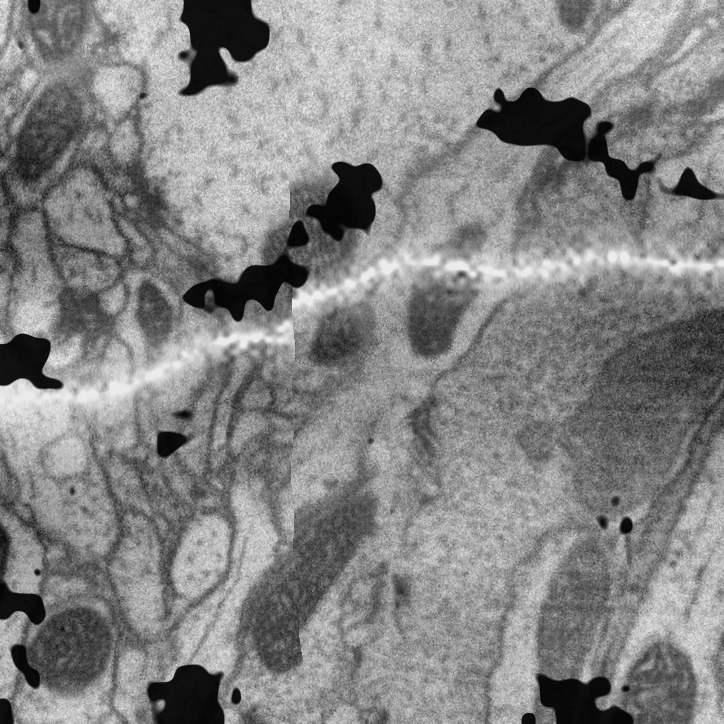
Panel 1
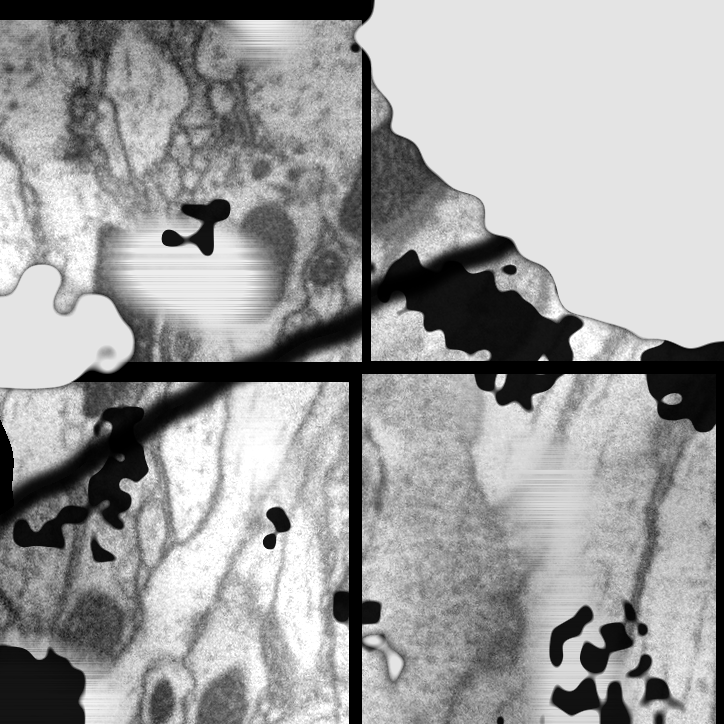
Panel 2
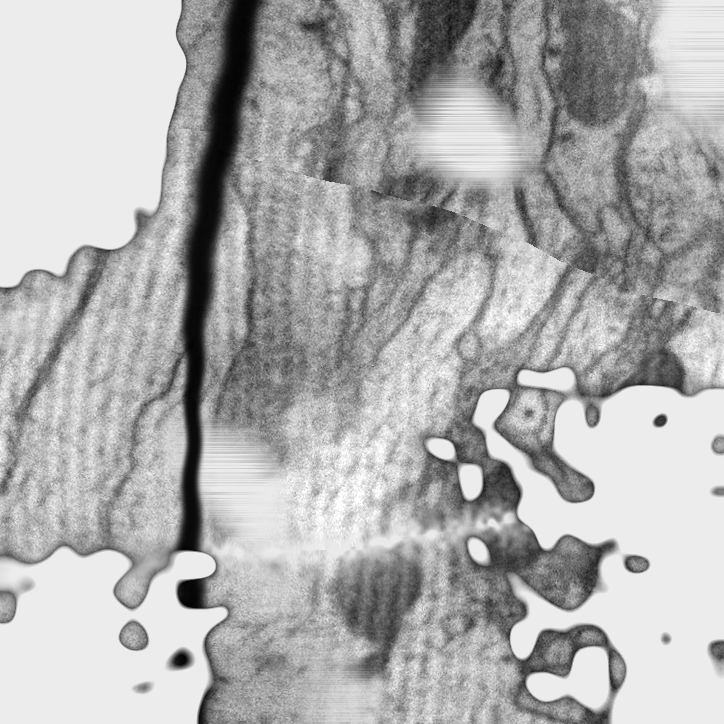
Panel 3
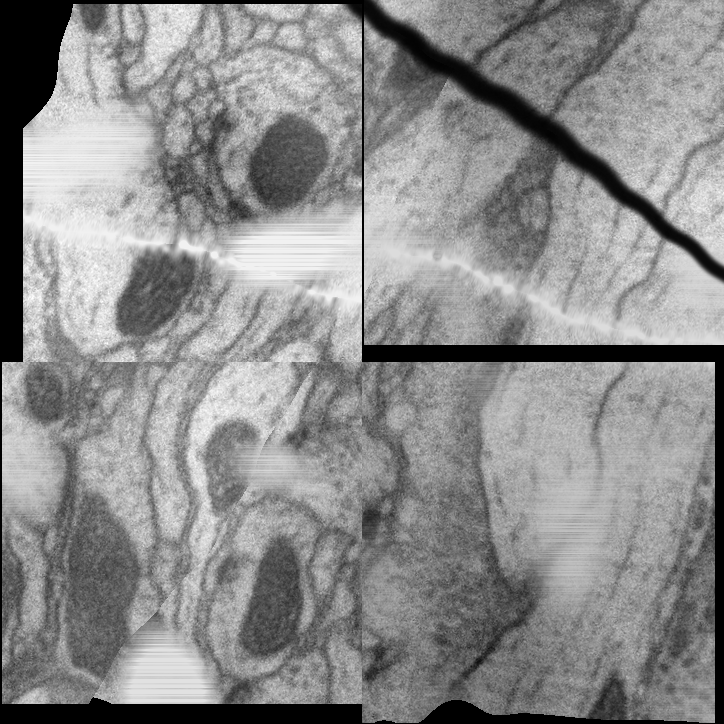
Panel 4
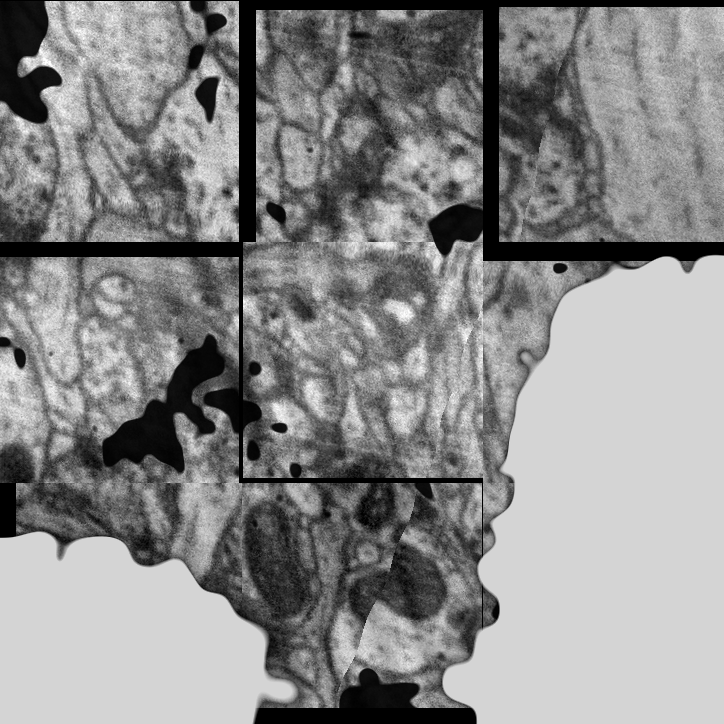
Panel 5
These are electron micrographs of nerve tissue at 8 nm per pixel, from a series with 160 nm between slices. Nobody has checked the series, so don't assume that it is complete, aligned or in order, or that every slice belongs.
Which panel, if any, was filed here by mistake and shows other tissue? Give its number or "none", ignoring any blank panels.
5

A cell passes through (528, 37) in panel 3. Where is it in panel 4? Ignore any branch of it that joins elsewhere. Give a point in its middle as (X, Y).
(166, 558)

